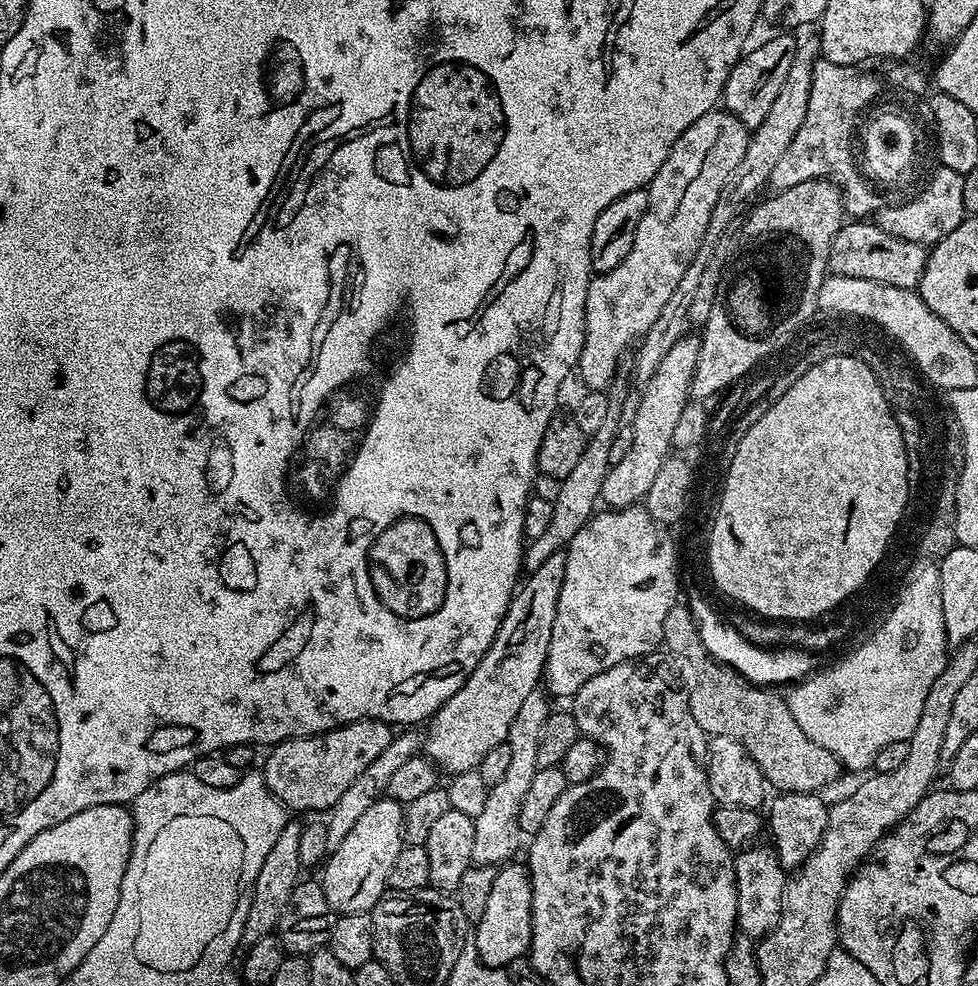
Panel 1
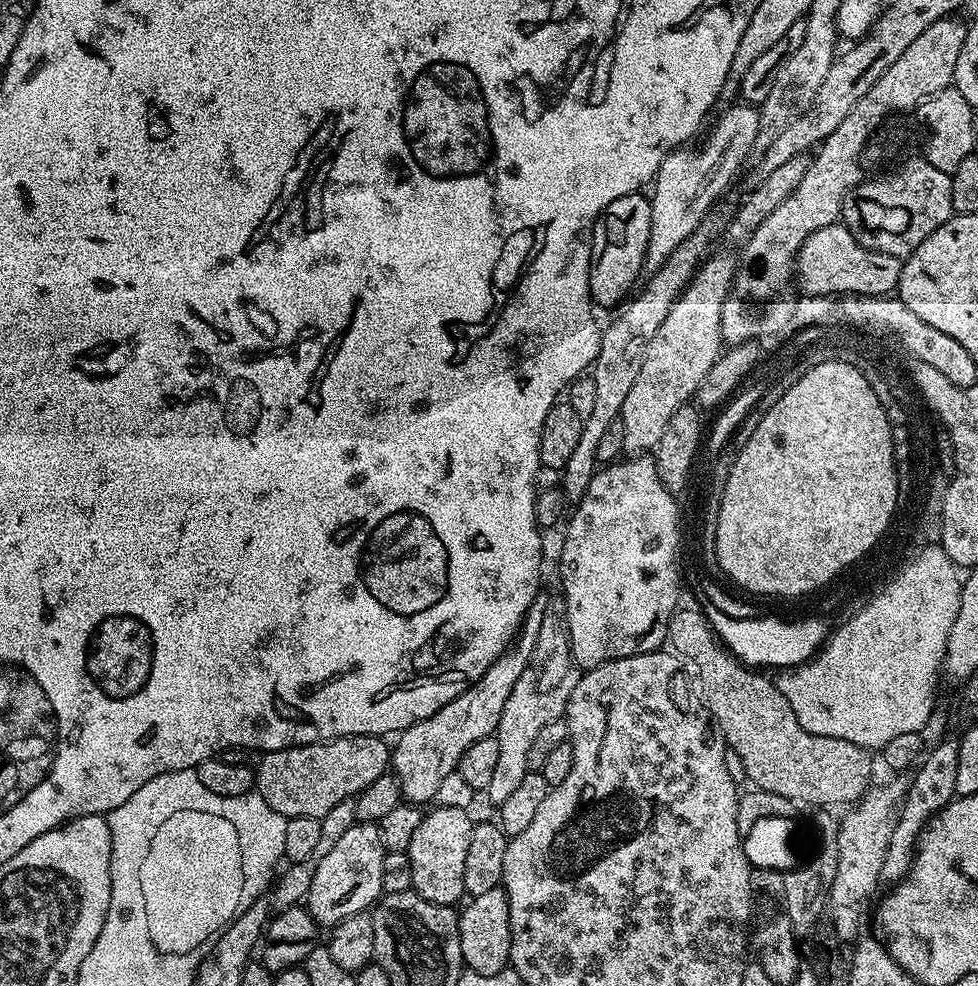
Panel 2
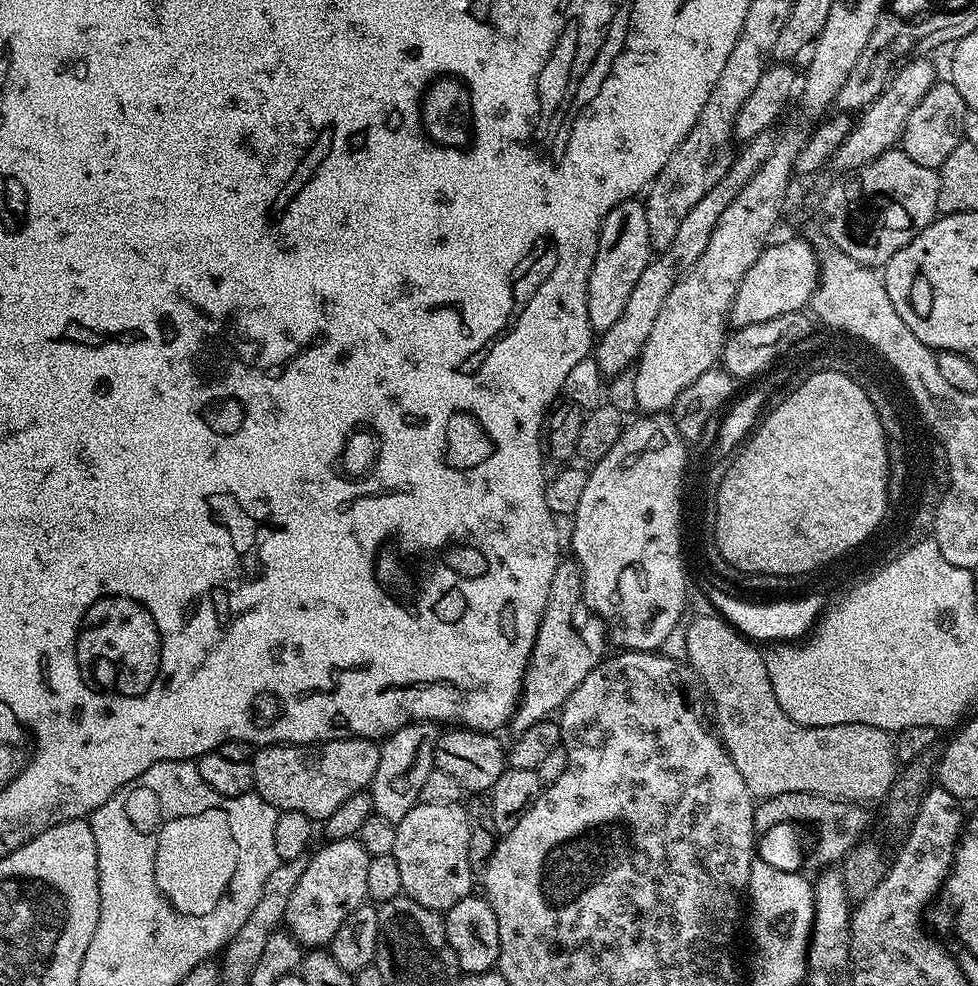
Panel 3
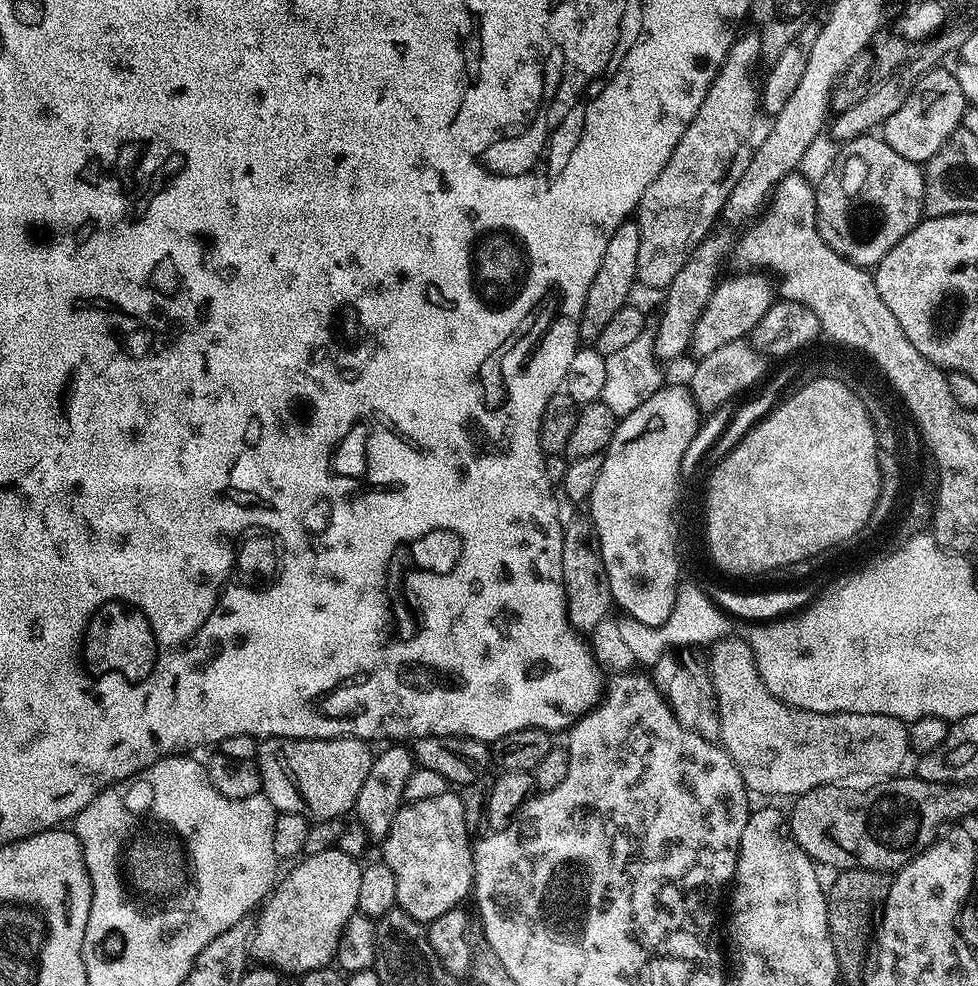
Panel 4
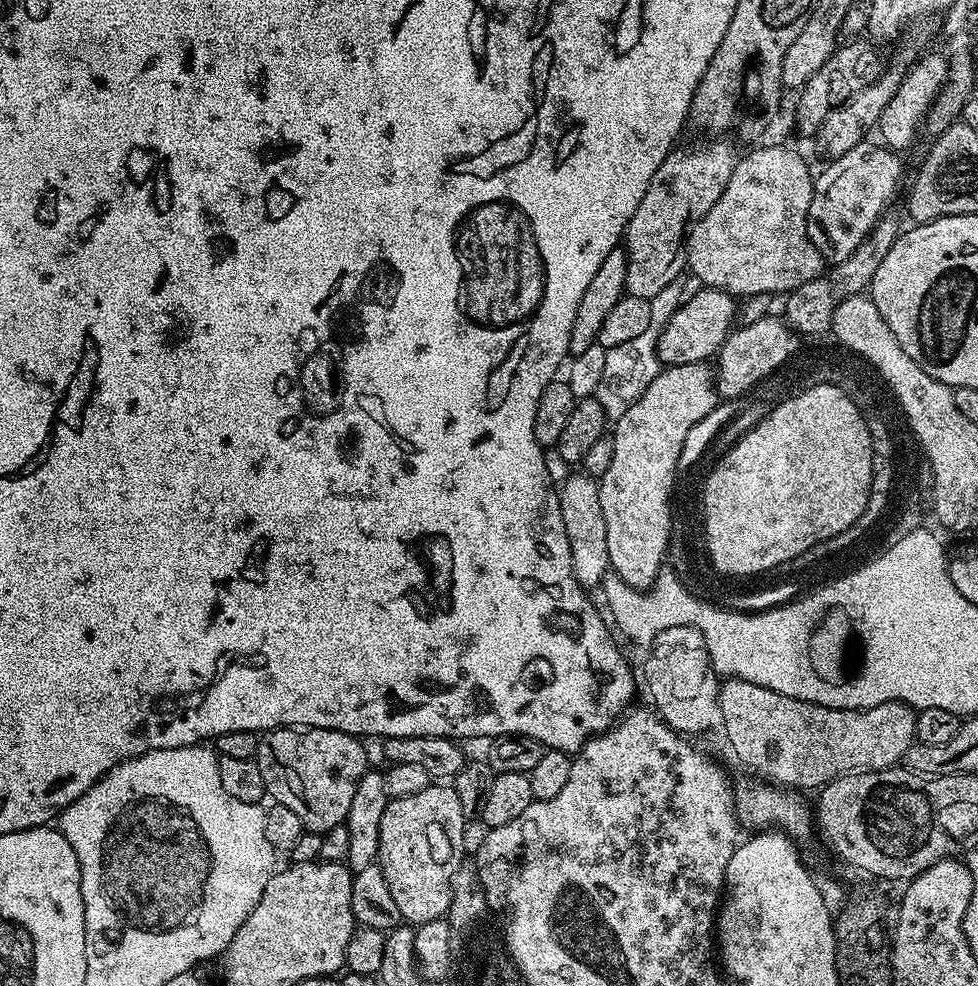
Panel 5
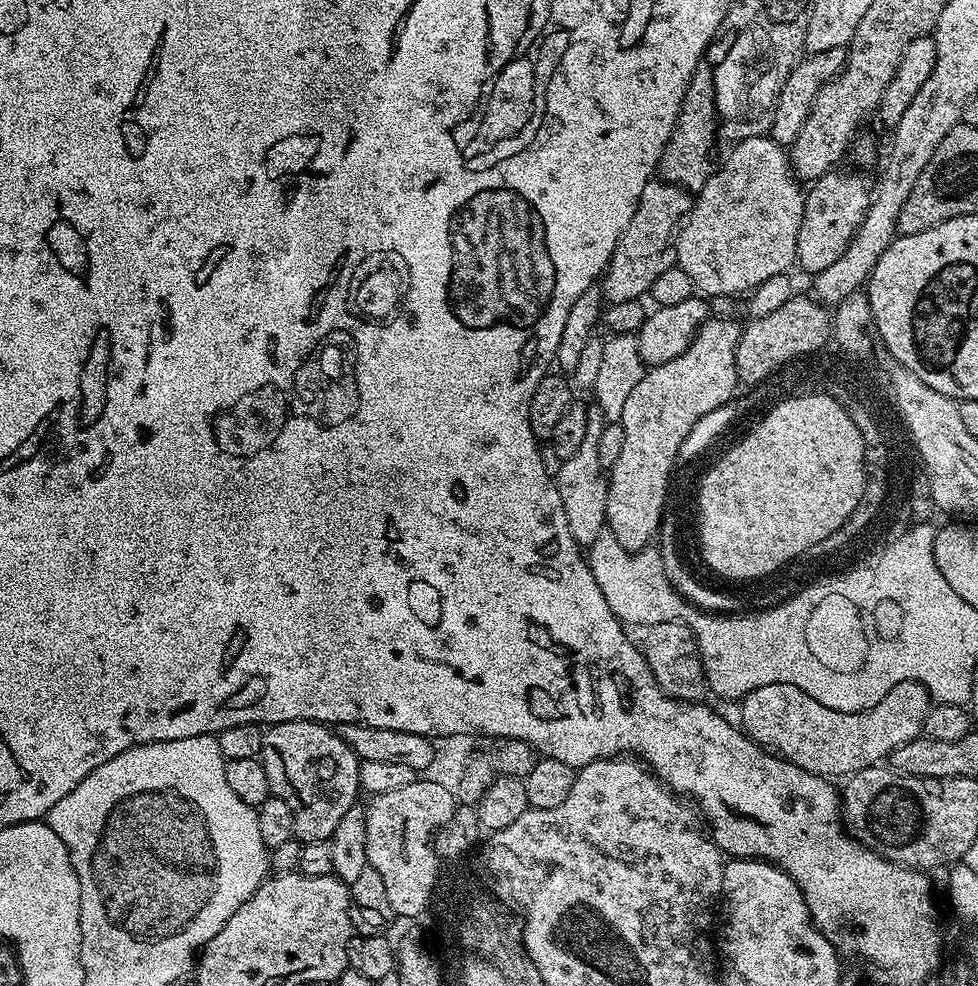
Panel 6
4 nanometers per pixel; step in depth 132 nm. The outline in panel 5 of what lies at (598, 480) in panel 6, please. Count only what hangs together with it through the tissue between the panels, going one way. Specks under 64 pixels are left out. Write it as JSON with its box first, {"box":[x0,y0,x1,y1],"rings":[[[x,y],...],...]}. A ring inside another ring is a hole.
{"box":[558,470,610,590],"rings":[[[580,470],[576,471],[573,471],[558,488],[562,522],[566,522],[566,538],[570,538],[576,581],[586,590],[592,590],[595,584],[596,587],[603,585],[604,577],[610,572],[606,546],[606,517],[603,513],[597,477],[587,475]]]}

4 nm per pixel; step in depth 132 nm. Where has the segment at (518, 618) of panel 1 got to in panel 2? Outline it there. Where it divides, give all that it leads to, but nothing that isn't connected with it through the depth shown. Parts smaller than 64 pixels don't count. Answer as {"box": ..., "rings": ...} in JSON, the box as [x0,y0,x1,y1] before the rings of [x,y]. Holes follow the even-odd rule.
{"box":[390,599,545,806],"rings":[[[543,599],[535,600],[520,624],[514,643],[492,663],[481,680],[475,680],[465,692],[458,694],[458,698],[430,714],[430,718],[414,722],[395,737],[396,744],[394,740],[390,748],[390,772],[407,803],[424,806],[427,800],[428,803],[435,801],[442,778],[459,769],[462,754],[466,754],[474,742],[495,733],[498,718],[502,718],[502,710],[506,707],[506,698],[510,698],[510,690],[514,690],[514,684],[522,678],[526,666],[532,663],[545,607]]]}

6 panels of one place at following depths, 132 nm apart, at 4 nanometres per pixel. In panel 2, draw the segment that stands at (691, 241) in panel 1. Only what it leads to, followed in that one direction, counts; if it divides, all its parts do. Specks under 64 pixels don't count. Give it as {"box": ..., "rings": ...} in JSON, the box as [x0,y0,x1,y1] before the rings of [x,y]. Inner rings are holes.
{"box":[644,102,758,270],"rings":[[[736,102],[721,114],[716,120],[716,125],[708,132],[701,148],[693,146],[681,146],[675,152],[668,153],[664,157],[662,166],[656,171],[656,179],[650,188],[650,199],[652,201],[652,213],[650,214],[650,242],[644,255],[644,263],[649,269],[655,270],[698,230],[698,226],[709,215],[708,210],[712,203],[727,190],[736,176],[736,171],[744,164],[744,159],[753,151],[754,138],[758,136],[758,111],[747,102]]]}

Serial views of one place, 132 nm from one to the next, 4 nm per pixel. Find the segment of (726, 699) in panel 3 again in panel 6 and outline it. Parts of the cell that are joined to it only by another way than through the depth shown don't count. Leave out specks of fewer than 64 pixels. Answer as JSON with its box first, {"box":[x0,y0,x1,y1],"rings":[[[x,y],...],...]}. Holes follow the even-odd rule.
{"box":[738,680,930,778],"rings":[[[907,680],[898,682],[898,686],[894,686],[894,690],[890,690],[890,694],[886,694],[886,698],[882,698],[882,702],[878,702],[878,706],[874,706],[869,712],[843,712],[830,710],[830,706],[822,706],[822,702],[810,698],[810,694],[806,694],[806,690],[798,690],[798,686],[771,684],[758,686],[758,690],[750,690],[750,694],[739,701],[738,707],[739,723],[743,731],[757,744],[769,750],[775,749],[783,759],[816,776],[847,778],[854,772],[861,772],[863,768],[871,768],[887,761],[895,748],[917,739],[924,730],[930,697],[917,680]]]}

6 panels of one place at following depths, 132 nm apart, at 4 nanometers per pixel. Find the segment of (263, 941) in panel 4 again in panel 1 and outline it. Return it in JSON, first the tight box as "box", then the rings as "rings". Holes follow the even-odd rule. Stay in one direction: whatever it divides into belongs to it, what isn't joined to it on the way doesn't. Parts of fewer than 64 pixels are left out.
{"box":[322,798,405,913],"rings":[[[387,798],[376,800],[374,806],[370,806],[370,810],[366,810],[366,814],[362,814],[362,818],[358,818],[358,822],[350,830],[350,834],[346,834],[346,838],[342,838],[342,842],[338,842],[338,850],[331,852],[322,865],[322,871],[324,871],[322,883],[326,902],[331,906],[333,913],[371,913],[373,906],[385,895],[390,870],[394,867],[395,860],[398,859],[398,850],[404,847],[405,843],[404,805],[398,803],[397,800]]]}

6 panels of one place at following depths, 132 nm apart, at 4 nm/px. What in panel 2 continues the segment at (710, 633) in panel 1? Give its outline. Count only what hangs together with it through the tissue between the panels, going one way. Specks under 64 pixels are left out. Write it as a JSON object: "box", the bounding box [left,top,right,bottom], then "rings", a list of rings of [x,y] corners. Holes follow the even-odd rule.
{"box":[707,607,830,670],"rings":[[[714,607],[707,609],[708,623],[720,638],[720,643],[736,659],[757,670],[783,670],[796,664],[804,664],[824,647],[829,635],[830,624],[827,620],[779,620],[776,616],[765,614],[753,620],[739,620],[724,614]]]}

